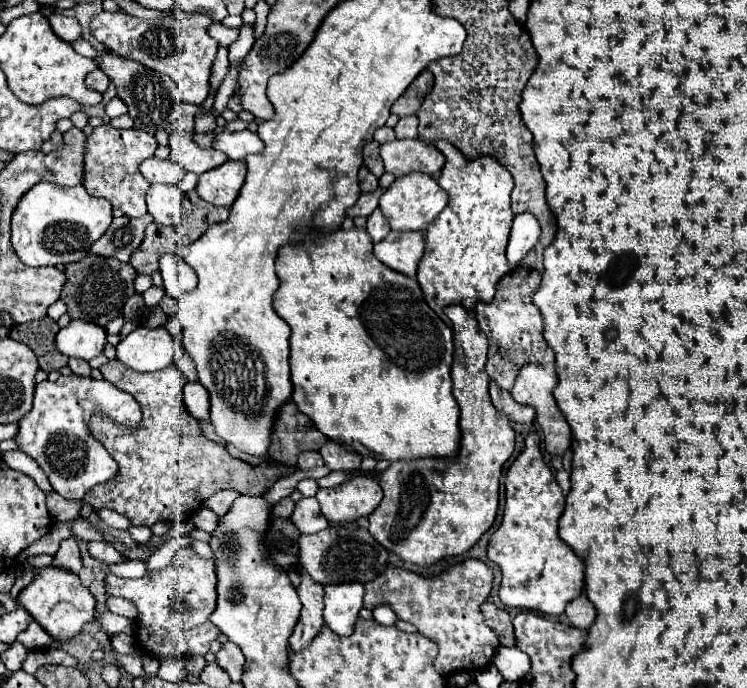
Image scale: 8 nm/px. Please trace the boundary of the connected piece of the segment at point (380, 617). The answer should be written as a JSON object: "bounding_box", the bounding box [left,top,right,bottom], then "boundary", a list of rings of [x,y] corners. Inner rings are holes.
{"bounding_box":[374,606,398,626],"boundary":[[[378,606],[374,608],[374,618],[382,624],[382,626],[394,626],[398,622],[398,616],[388,608],[388,606]]]}

